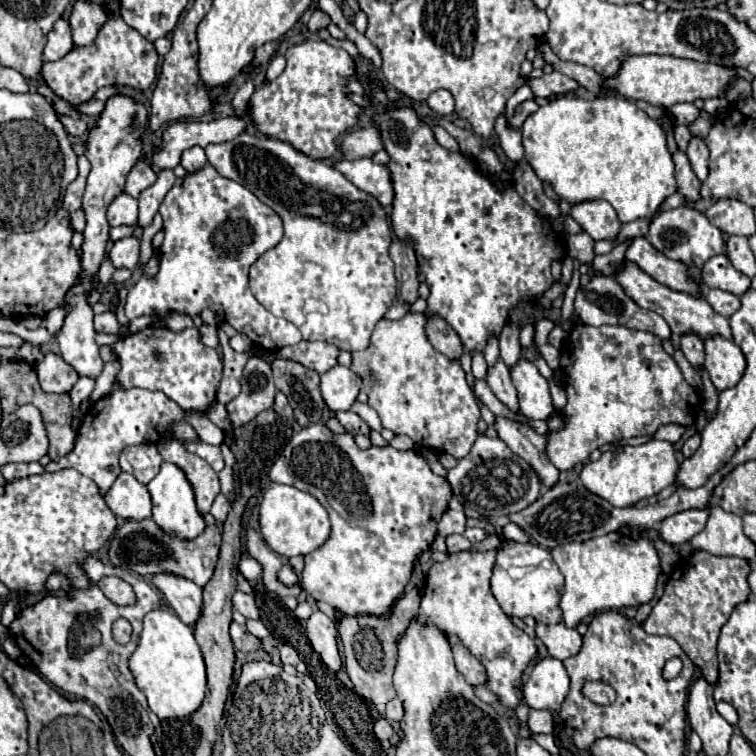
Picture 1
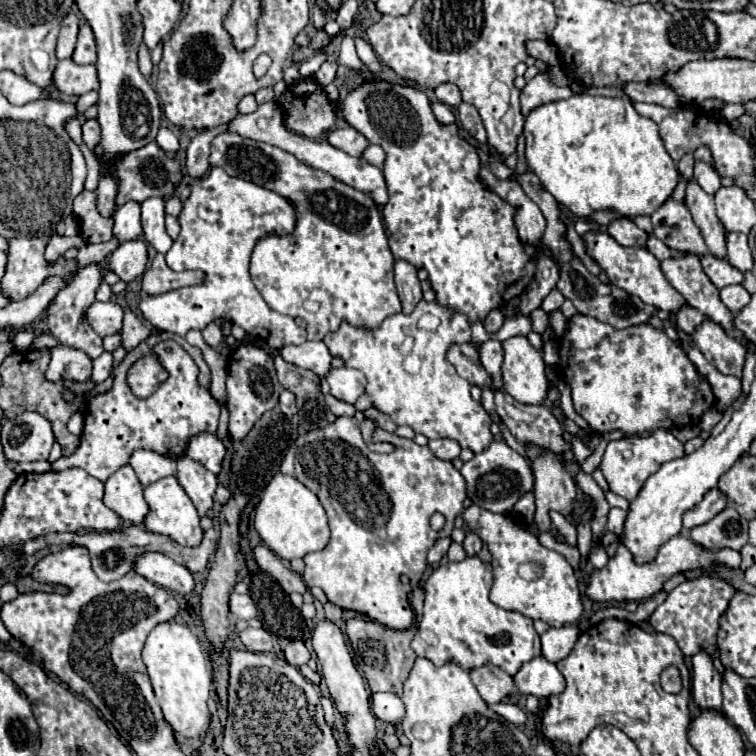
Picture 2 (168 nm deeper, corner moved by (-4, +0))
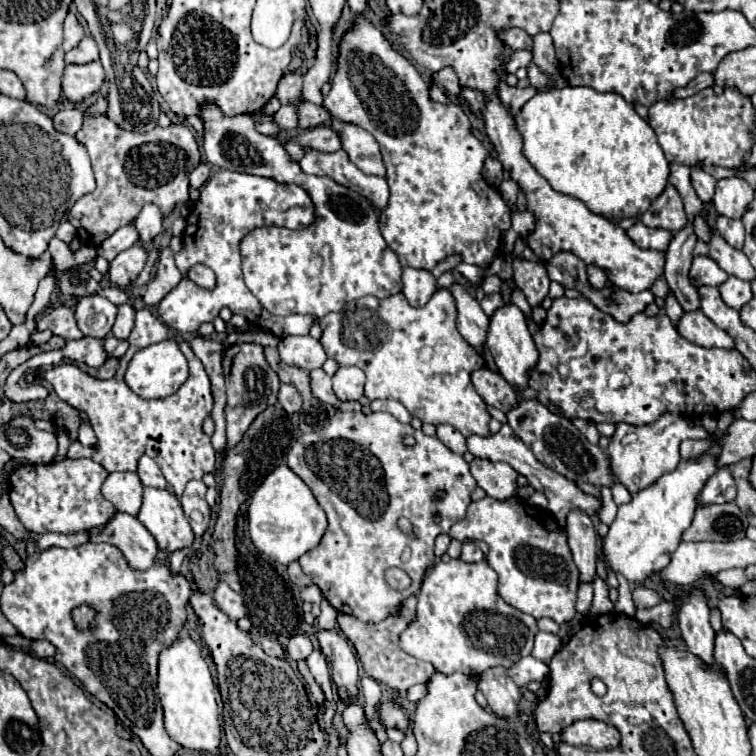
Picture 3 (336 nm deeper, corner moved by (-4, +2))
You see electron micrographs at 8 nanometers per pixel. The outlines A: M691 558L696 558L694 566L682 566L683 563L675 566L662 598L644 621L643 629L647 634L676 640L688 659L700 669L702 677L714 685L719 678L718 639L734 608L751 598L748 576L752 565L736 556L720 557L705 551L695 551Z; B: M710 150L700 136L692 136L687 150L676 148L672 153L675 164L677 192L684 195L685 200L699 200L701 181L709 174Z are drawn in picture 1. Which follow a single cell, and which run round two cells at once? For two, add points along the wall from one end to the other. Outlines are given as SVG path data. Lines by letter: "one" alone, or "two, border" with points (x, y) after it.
A: one
B: two, border (685, 150), (692, 171), (701, 180)

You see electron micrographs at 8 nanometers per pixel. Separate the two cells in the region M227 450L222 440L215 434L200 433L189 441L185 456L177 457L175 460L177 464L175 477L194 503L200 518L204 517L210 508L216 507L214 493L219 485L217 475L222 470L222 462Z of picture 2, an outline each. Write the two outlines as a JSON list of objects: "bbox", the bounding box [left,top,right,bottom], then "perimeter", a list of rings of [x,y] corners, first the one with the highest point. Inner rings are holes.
[{"bbox":[185,433,227,475],"perimeter":[[[200,433],[189,441],[185,455],[218,475],[222,470],[222,462],[227,450],[222,440],[215,434]]]},{"bbox":[175,455,219,518],"perimeter":[[[188,455],[177,457],[175,461],[177,464],[175,477],[194,503],[198,517],[202,518],[210,508],[216,507],[214,493],[219,485],[217,475]]]}]

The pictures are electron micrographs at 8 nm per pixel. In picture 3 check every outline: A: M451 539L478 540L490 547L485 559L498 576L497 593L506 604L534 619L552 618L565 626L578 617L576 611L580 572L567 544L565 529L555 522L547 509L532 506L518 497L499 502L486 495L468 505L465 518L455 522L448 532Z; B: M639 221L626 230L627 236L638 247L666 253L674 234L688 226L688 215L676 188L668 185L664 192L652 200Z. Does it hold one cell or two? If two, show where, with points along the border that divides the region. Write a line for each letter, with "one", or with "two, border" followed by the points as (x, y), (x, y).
A: one
B: two, border (638, 221), (650, 227), (662, 227), (672, 235)

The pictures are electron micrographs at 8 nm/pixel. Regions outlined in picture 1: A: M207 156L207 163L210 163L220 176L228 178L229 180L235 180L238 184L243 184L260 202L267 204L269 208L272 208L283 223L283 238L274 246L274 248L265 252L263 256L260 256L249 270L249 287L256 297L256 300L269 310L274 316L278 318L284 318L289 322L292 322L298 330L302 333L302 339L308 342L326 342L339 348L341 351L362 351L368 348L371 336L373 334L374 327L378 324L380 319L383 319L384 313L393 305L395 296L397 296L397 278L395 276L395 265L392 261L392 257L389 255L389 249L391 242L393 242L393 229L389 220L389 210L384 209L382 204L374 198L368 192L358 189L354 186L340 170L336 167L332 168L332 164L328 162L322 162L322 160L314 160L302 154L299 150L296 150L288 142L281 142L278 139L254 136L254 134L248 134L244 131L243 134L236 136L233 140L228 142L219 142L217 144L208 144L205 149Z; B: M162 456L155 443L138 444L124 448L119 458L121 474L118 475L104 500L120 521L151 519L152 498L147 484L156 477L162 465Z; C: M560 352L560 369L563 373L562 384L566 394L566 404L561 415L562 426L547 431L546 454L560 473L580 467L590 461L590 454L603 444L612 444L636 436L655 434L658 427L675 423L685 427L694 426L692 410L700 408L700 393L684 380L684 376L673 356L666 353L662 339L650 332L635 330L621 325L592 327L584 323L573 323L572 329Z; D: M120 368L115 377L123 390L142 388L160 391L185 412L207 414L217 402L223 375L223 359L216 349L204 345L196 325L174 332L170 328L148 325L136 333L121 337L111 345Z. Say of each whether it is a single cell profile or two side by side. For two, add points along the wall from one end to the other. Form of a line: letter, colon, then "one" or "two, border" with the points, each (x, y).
A: one
B: two, border (121, 471), (131, 473), (146, 485)
C: one
D: one

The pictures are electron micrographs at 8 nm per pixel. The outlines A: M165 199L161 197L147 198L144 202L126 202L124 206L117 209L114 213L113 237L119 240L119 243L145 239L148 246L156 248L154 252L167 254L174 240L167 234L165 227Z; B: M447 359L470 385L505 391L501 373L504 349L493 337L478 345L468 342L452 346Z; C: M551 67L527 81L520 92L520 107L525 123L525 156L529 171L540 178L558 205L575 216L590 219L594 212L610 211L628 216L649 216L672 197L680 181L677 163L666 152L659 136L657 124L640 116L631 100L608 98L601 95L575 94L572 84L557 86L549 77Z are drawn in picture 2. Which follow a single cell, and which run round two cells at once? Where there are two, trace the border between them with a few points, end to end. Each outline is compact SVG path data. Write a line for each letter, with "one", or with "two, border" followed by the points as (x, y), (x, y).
A: two, border (141, 203), (140, 225), (142, 237)
B: two, border (475, 345), (479, 361), (491, 378), (493, 388)
C: two, border (575, 94), (542, 103), (534, 107), (525, 117)

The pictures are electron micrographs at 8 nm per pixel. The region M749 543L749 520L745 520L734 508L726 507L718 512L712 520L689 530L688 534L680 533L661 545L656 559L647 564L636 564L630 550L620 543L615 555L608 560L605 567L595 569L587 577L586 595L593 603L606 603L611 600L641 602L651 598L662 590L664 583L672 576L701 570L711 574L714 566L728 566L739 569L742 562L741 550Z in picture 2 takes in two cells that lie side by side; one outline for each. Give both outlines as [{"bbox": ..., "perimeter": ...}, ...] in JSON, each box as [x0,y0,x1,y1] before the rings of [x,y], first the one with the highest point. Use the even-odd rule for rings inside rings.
[{"bbox":[689,507,749,551],"perimeter":[[[726,507],[712,520],[689,530],[690,539],[705,548],[732,548],[741,551],[749,543],[749,520],[734,508]]]},{"bbox":[586,533,742,603],"perimeter":[[[680,533],[668,542],[661,545],[656,559],[647,564],[636,564],[630,550],[620,543],[615,555],[608,560],[605,567],[595,569],[587,577],[586,595],[593,603],[606,603],[611,600],[627,602],[634,600],[641,602],[651,598],[662,590],[664,583],[672,576],[680,573],[688,573],[691,570],[701,570],[711,574],[714,566],[728,566],[728,568],[739,569],[742,562],[741,551],[732,548],[705,548],[695,544],[688,534]]]}]

